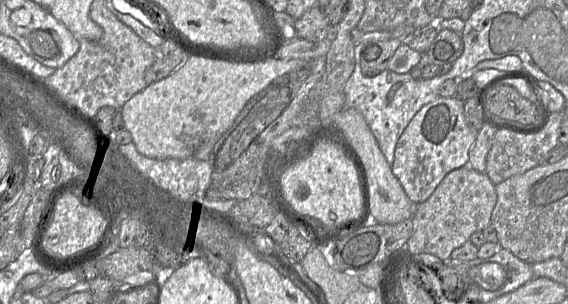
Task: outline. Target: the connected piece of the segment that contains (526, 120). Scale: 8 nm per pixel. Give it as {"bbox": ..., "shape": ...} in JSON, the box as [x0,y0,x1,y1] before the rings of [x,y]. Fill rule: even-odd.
{"bbox":[480,80,547,128],"shape":[[[504,80],[493,81],[480,94],[485,109],[497,120],[527,128],[539,128],[547,120],[544,103],[524,97]]]}

